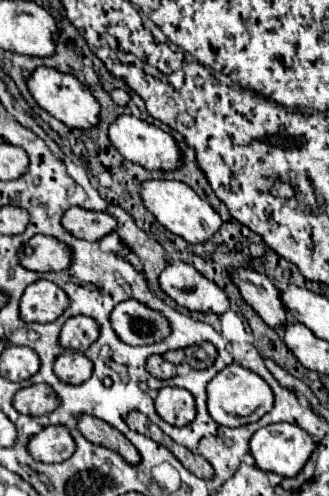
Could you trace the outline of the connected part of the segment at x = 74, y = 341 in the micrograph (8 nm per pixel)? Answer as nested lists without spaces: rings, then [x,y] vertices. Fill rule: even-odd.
[[[73,316],[65,322],[59,342],[67,350],[85,350],[99,338],[99,324],[89,316]]]

